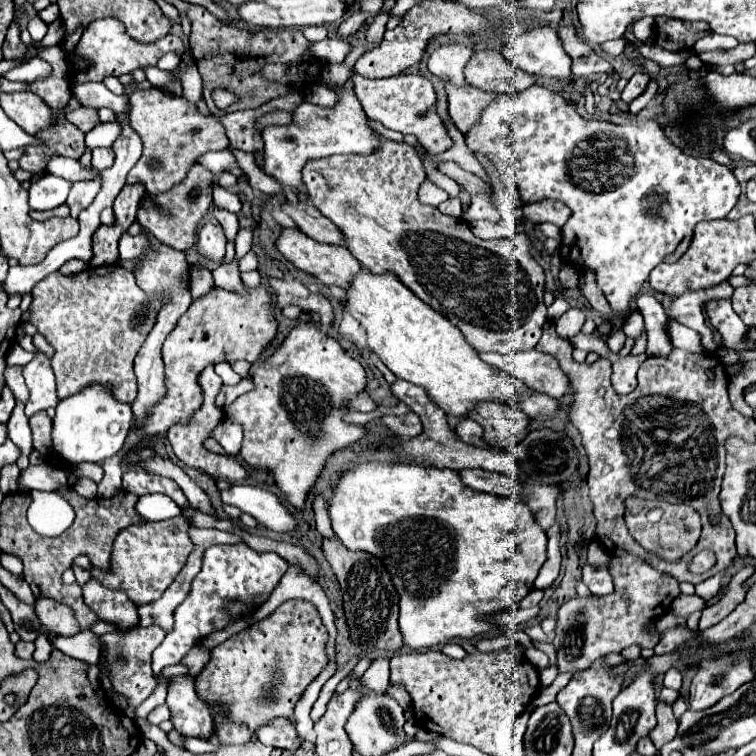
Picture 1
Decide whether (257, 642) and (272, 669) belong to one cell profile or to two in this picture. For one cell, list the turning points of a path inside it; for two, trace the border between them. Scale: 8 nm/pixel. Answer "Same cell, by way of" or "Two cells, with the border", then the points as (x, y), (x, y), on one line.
Same cell, by way of (260, 656), (273, 668)

